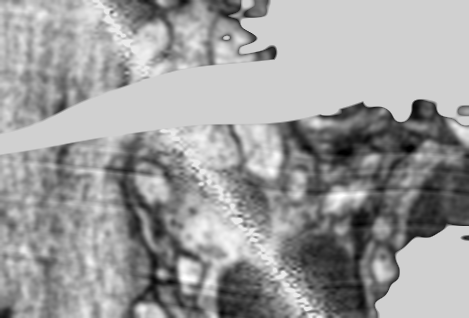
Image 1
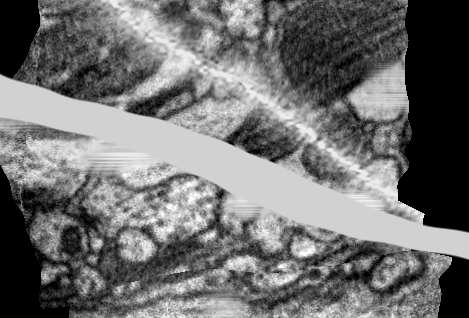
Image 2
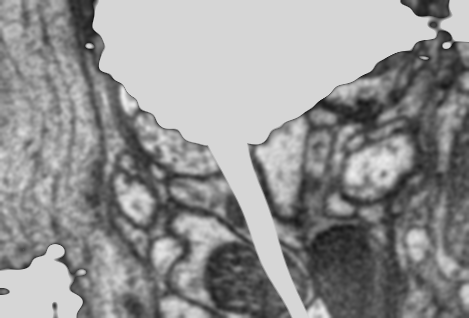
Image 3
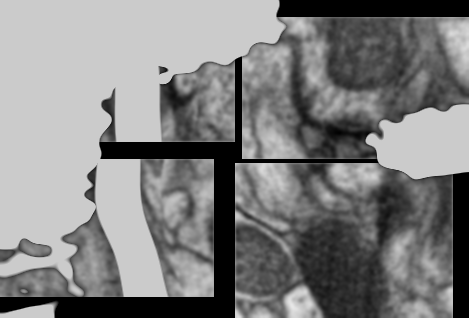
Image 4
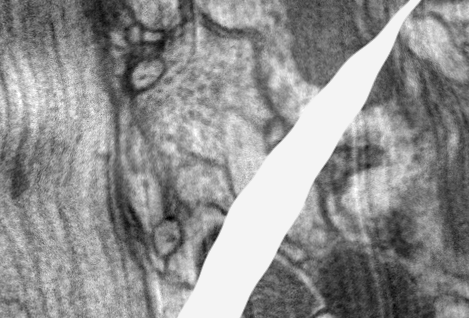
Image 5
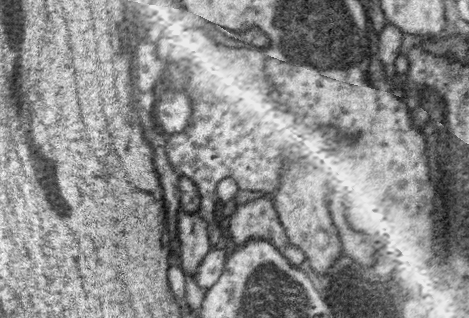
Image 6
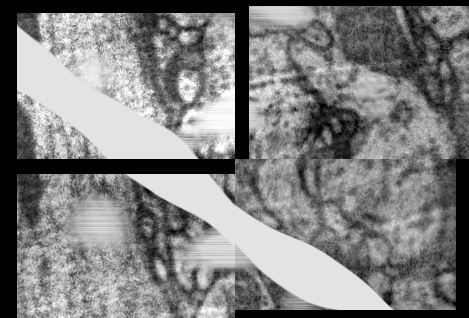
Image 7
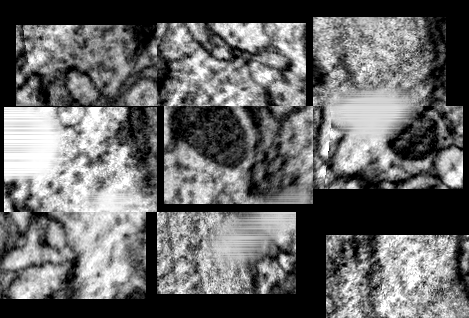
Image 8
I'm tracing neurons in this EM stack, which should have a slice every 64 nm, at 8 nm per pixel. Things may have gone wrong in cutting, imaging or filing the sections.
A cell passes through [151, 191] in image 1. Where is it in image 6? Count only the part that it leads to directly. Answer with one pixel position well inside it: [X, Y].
[194, 236]

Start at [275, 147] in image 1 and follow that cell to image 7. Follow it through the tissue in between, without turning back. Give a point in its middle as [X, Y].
[278, 179]

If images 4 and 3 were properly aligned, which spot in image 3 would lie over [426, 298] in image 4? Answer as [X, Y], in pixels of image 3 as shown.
[450, 292]

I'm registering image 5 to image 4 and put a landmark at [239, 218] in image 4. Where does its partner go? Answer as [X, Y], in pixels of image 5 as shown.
[217, 215]

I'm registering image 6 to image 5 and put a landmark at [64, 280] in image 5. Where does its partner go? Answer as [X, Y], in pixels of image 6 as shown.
[102, 310]

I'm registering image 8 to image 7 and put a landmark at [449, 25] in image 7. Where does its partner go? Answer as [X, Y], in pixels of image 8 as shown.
[287, 109]

